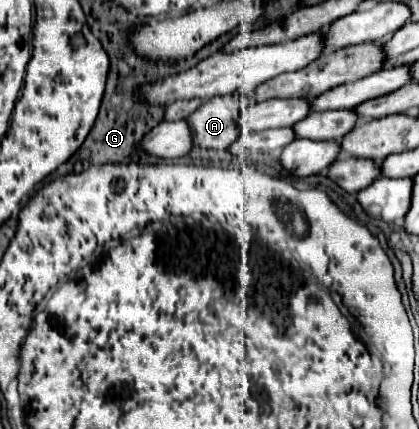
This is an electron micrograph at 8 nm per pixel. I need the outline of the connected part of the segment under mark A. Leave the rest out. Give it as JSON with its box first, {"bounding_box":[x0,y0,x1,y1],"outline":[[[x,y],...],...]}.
{"bounding_box":[187,94,247,148],"outline":[[[235,94],[215,96],[201,104],[195,114],[187,118],[193,130],[193,142],[197,148],[229,148],[239,138],[237,116],[239,110],[247,108]]]}

